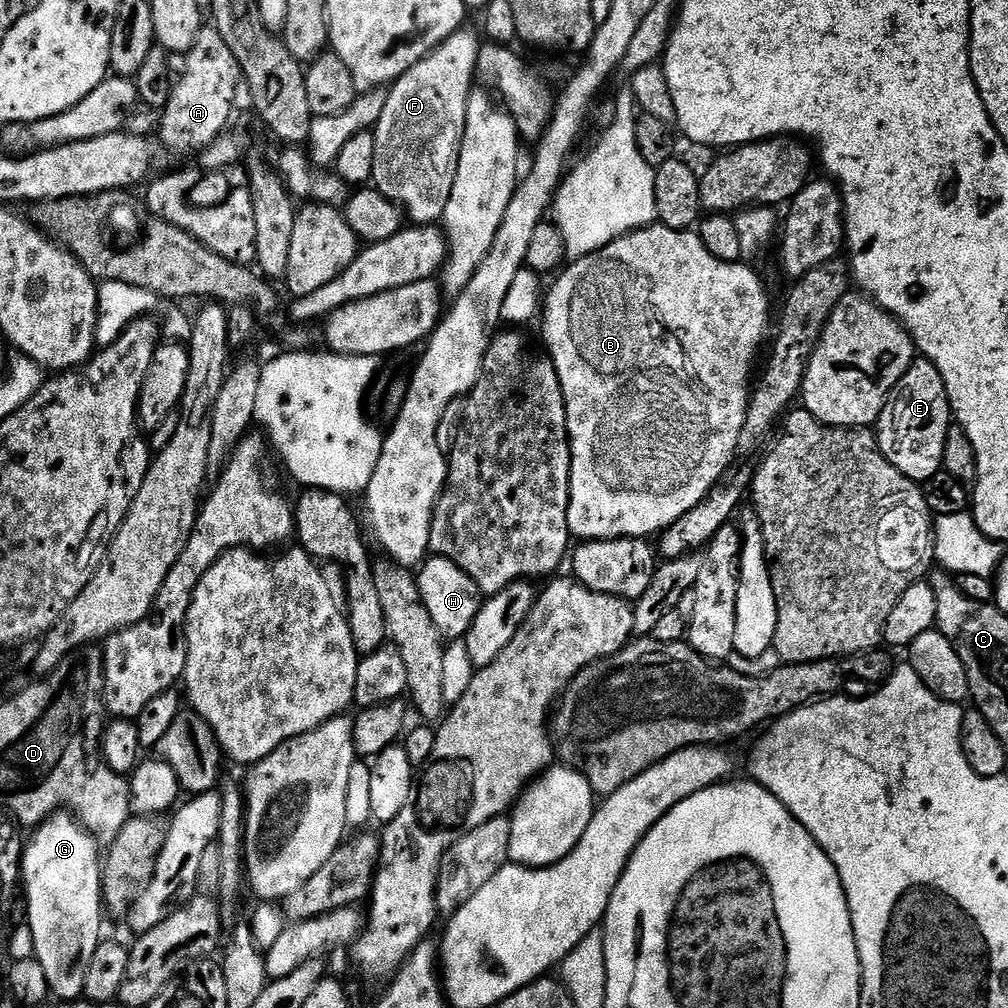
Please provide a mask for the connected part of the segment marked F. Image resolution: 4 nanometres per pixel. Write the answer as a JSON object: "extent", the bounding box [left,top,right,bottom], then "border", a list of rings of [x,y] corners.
{"extent":[371,30,482,226],"border":[[[461,30],[455,32],[450,38],[446,38],[446,42],[442,42],[435,48],[431,54],[424,56],[414,66],[410,66],[410,70],[406,70],[406,74],[402,74],[396,79],[396,83],[387,89],[388,98],[386,107],[382,110],[382,118],[378,118],[374,129],[374,174],[372,175],[371,187],[379,190],[390,202],[394,202],[400,207],[401,212],[413,225],[416,226],[436,226],[443,221],[446,214],[446,202],[450,202],[450,190],[454,190],[454,178],[458,170],[458,158],[462,150],[462,138],[466,130],[466,110],[468,109],[468,99],[472,97],[474,85],[472,79],[477,79],[478,73],[476,64],[482,55],[482,40],[479,35],[476,36],[469,30]]]}

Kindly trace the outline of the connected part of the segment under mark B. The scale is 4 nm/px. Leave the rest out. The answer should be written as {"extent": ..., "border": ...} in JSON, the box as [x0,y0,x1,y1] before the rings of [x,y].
{"extent":[542,222,769,541],"border":[[[657,222],[649,224],[647,228],[640,228],[637,232],[628,232],[602,250],[583,256],[581,260],[572,260],[556,276],[561,275],[557,278],[556,285],[549,292],[547,289],[542,300],[544,344],[548,347],[547,359],[552,361],[558,374],[566,406],[568,442],[572,445],[568,530],[577,541],[655,537],[678,518],[694,510],[694,506],[701,504],[708,493],[725,479],[724,471],[731,466],[732,459],[738,456],[750,385],[754,380],[752,367],[756,364],[760,343],[769,339],[768,292],[764,289],[763,282],[747,267],[750,268],[744,262],[728,263],[714,257],[695,231],[670,230],[665,224]]]}

